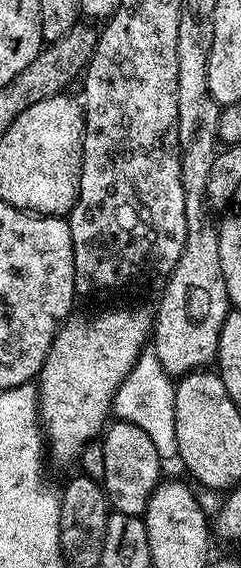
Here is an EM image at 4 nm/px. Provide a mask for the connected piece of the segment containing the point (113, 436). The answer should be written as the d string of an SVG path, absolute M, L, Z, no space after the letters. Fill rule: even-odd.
M113 420L106 425L100 441L103 444L105 473L103 485L109 496L110 507L119 514L144 515L153 493L163 478L163 459L159 456L155 444L151 444L151 436L147 436L147 432L143 432L143 428L135 424Z

